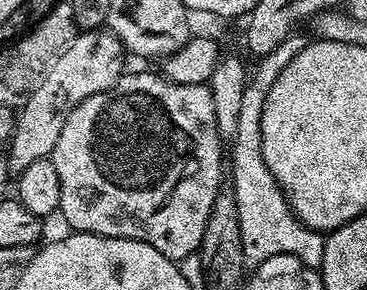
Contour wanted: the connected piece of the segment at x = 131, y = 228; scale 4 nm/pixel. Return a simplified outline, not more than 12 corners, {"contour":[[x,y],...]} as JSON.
{"contour":[[126,73],[51,156],[74,232],[200,252],[223,189],[203,83]]}

